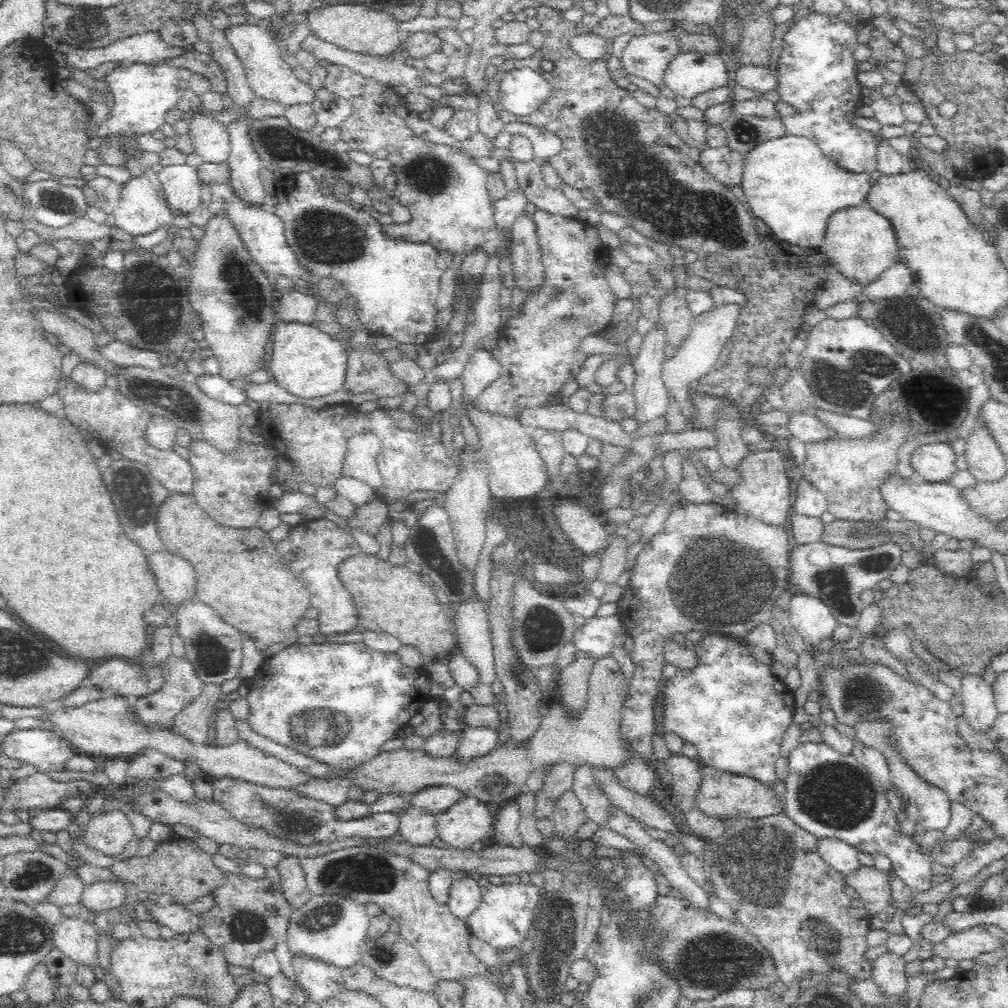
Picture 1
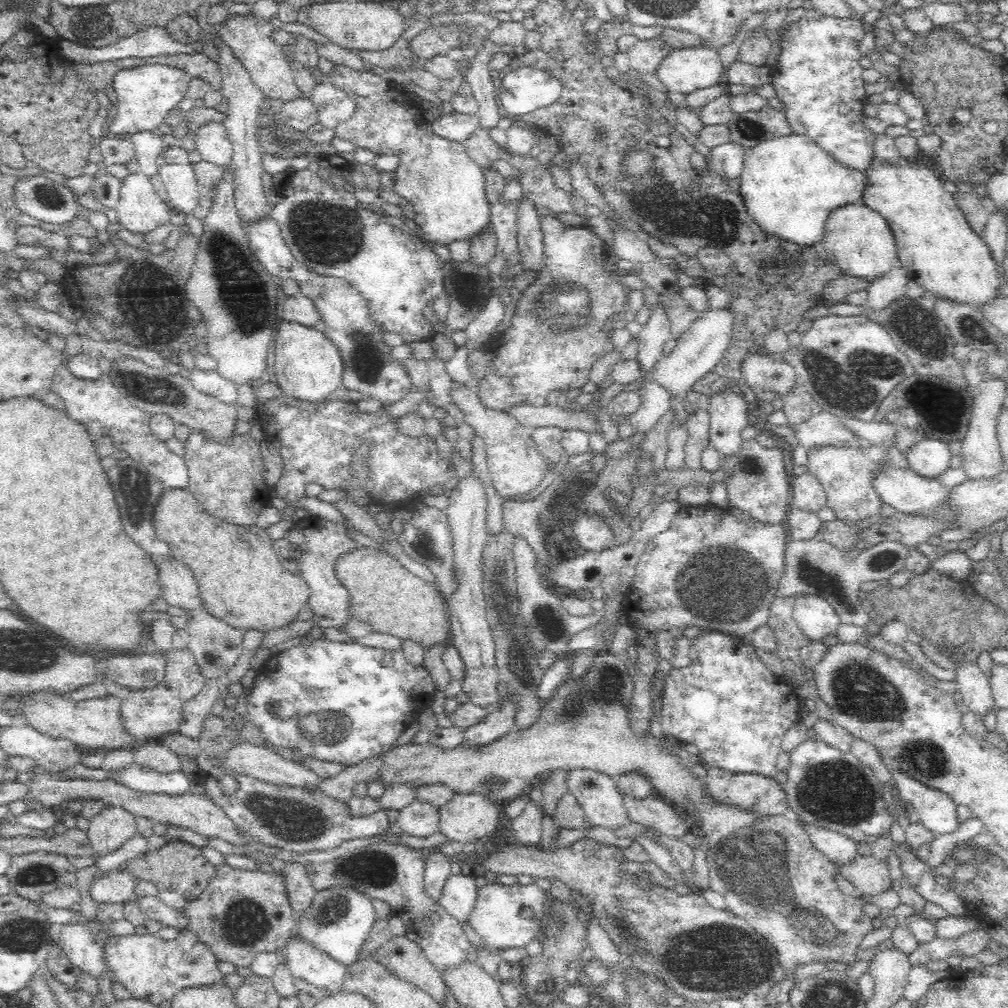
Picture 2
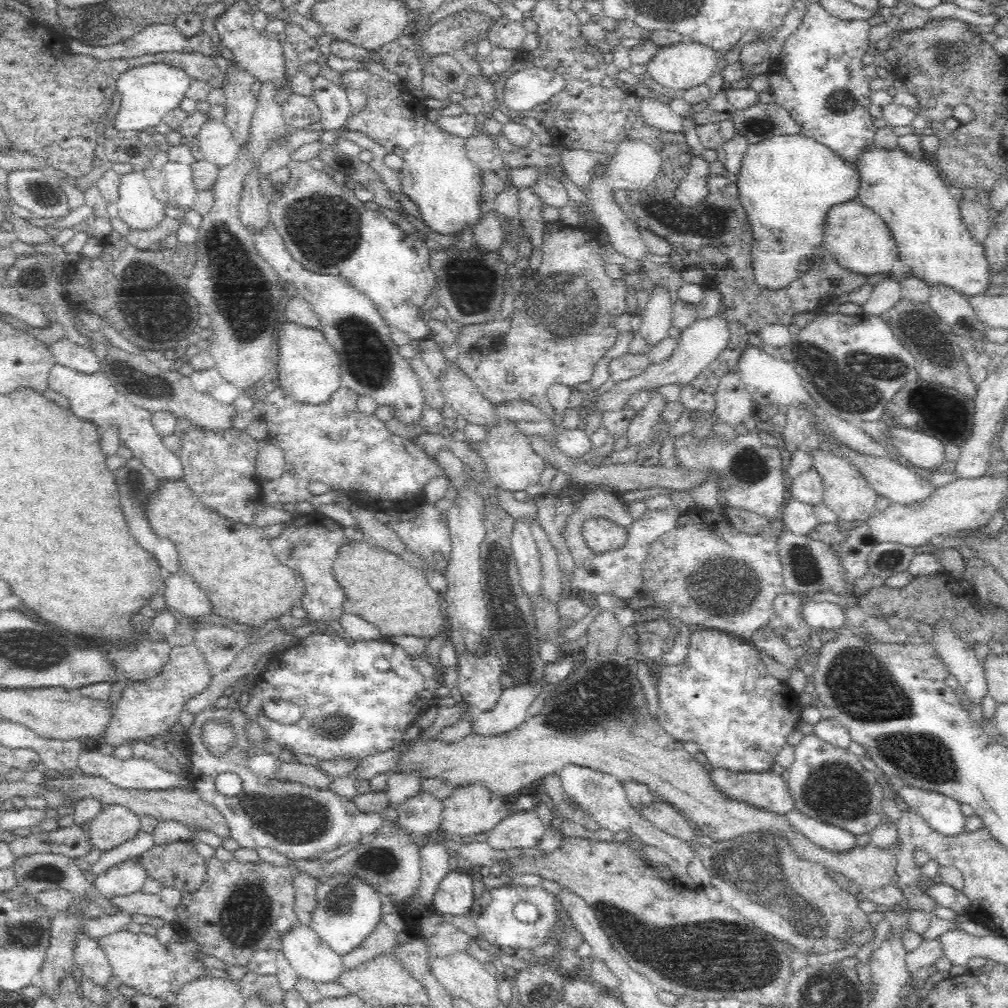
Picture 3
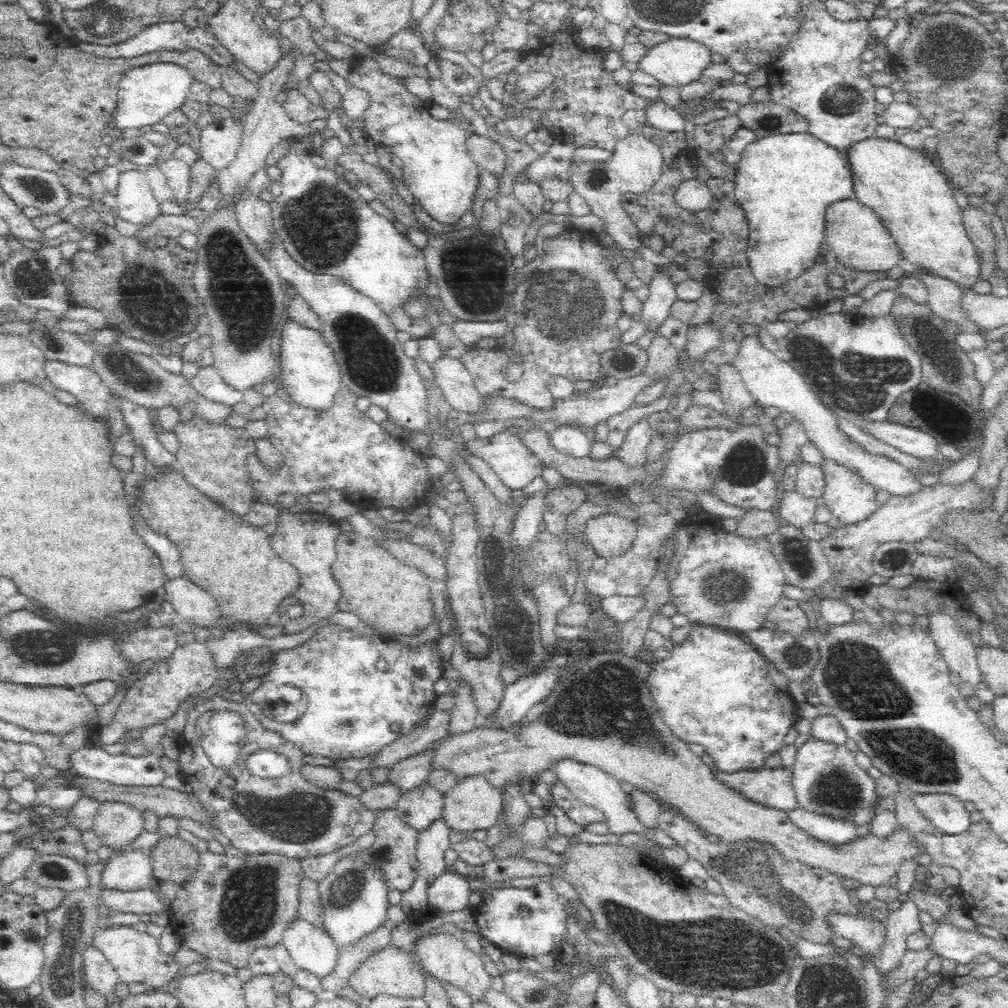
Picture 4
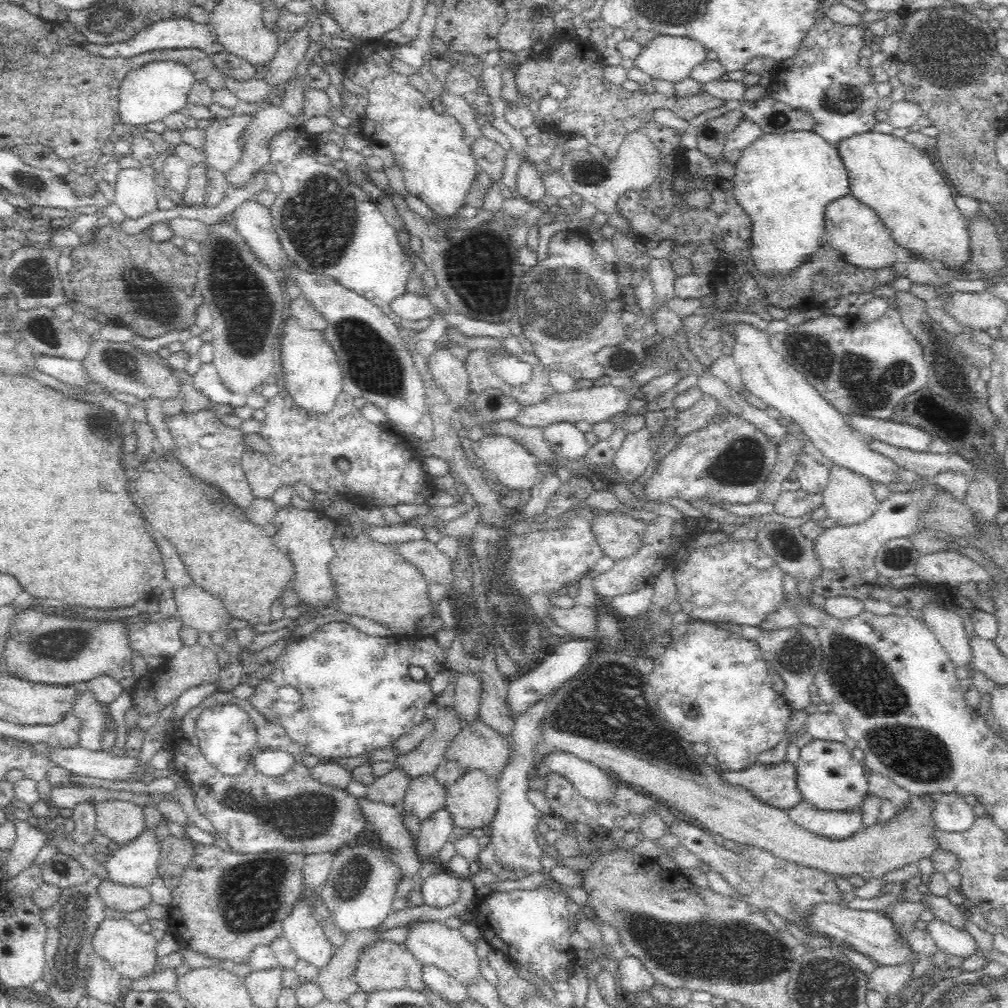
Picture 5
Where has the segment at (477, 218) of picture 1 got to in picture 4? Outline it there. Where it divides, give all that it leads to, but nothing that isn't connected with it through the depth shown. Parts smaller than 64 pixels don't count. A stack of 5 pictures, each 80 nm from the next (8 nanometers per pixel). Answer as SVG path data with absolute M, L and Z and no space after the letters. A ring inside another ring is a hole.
M360 60L358 64L352 66L350 74L347 76L348 84L356 88L365 90L370 96L368 108L356 122L356 125L366 131L368 136L377 146L386 146L387 149L397 157L399 157L403 165L399 168L402 174L402 181L410 190L410 194L416 198L417 204L422 210L438 224L442 226L454 226L462 220L464 214L472 212L474 207L474 194L478 188L478 180L480 180L479 166L469 157L466 151L465 141L468 135L458 129L456 125L448 123L444 119L436 119L430 113L430 103L421 100L418 96L411 94L404 82L399 78L394 78L384 72L378 66L378 62L374 60Z

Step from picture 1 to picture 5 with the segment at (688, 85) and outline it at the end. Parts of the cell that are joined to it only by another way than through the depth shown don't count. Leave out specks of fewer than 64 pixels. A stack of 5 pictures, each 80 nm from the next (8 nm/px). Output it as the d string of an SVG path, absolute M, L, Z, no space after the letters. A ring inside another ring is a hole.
M657 36L644 48L643 54L640 54L634 66L648 73L651 79L666 80L670 83L680 83L686 78L691 78L694 68L706 61L708 52L700 42L678 36Z

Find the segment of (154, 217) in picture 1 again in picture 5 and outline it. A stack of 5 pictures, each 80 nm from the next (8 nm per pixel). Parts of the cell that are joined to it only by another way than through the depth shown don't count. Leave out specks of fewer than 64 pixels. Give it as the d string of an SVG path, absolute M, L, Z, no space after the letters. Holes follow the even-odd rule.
M143 168L120 169L114 189L114 203L127 219L138 220L158 210L153 178Z

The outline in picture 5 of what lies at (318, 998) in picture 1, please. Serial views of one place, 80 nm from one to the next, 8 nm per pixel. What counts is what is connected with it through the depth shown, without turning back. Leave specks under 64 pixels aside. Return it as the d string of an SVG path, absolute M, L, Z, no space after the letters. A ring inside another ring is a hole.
M303 893L283 922L283 937L298 961L320 970L331 964L335 946L323 928L309 915Z

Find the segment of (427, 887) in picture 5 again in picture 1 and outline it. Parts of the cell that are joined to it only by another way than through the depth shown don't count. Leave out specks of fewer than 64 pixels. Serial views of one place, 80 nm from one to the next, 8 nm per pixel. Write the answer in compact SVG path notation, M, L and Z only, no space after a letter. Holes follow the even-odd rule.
M469 875L462 879L454 878L452 888L448 894L448 908L450 912L465 921L480 904L482 887Z

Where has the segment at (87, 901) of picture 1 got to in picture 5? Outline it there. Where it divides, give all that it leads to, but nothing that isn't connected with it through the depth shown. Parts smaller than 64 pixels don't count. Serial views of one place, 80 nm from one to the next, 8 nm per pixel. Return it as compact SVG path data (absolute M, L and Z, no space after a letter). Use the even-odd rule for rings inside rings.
M145 829L138 838L130 840L128 844L120 846L106 857L102 858L105 879L121 886L136 886L144 888L152 884L158 875L157 858L159 857L159 840L153 837L153 829Z

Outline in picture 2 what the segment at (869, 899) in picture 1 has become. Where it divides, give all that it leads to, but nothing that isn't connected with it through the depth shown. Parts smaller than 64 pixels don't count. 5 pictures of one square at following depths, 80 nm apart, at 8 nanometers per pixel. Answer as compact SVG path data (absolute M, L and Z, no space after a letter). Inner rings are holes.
M856 854L854 862L840 866L839 874L853 884L860 894L876 898L891 888L892 879L888 877L888 861L881 862L873 856Z

